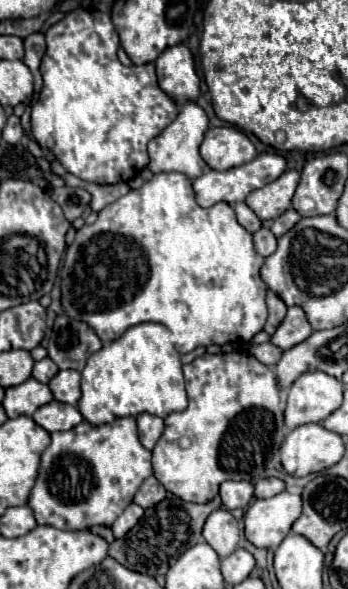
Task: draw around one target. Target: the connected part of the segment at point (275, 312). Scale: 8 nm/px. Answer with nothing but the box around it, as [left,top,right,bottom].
[265,291,287,333]

